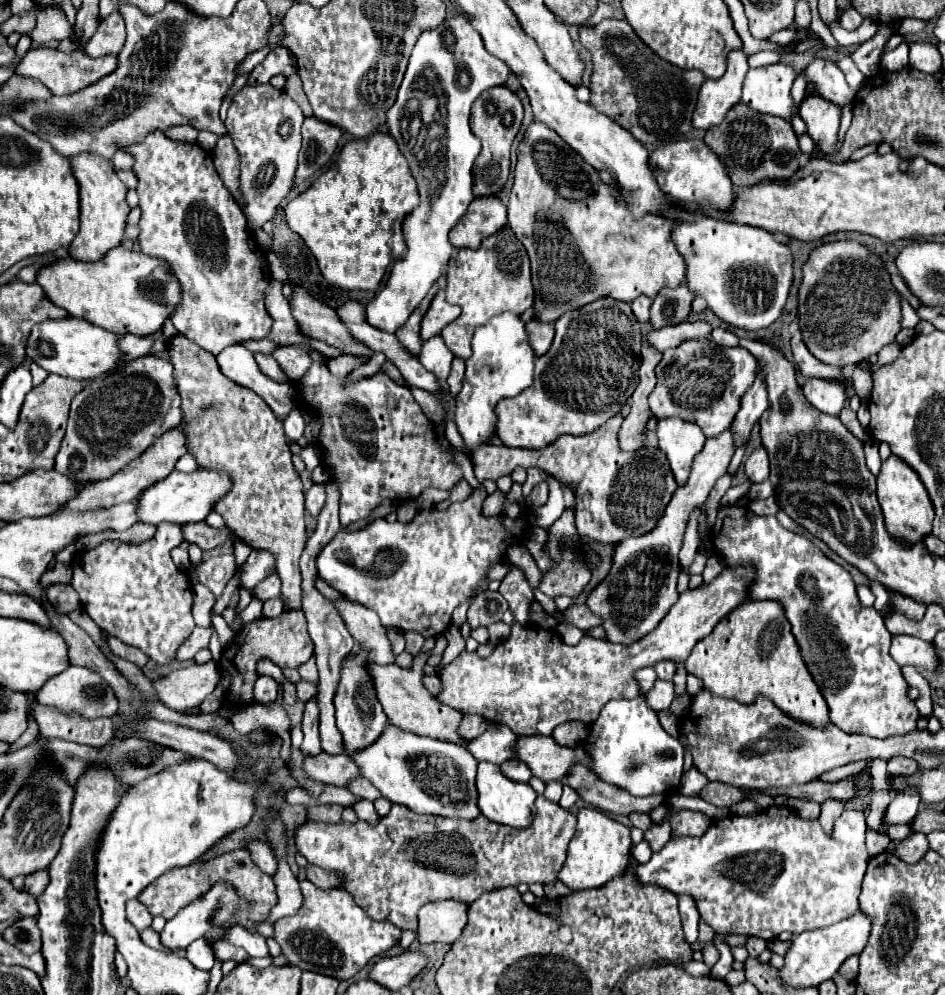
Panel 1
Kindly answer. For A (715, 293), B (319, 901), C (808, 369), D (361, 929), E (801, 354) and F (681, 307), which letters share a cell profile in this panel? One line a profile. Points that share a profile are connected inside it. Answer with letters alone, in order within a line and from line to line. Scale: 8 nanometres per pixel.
A
B D
C E
F

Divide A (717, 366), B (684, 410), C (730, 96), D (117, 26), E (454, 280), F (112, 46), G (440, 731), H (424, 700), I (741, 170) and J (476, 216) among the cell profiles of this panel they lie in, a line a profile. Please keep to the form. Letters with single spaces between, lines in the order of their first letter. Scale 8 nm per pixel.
A B
C
D F
E
G H
I
J

